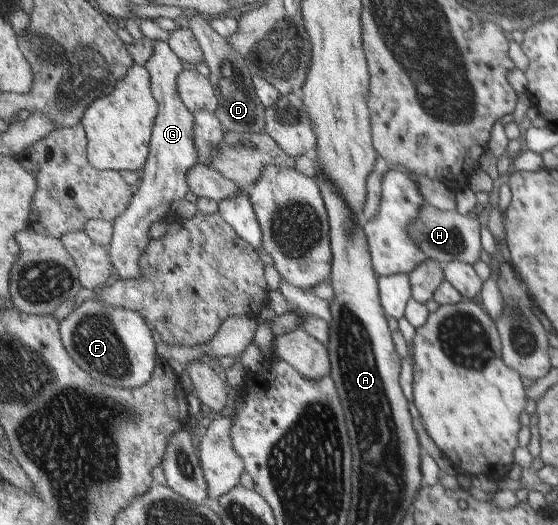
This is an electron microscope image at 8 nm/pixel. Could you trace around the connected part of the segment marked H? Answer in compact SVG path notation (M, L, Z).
M426 201L420 204L414 220L408 220L406 235L417 245L417 248L426 256L440 264L449 261L463 261L472 265L479 260L479 223L457 211L440 211Z

